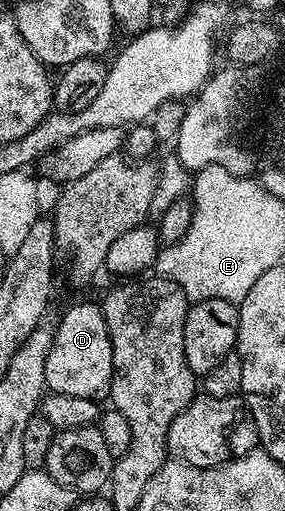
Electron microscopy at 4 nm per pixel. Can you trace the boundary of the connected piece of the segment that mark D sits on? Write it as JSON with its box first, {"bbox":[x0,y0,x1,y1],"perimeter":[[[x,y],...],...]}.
{"bbox":[46,302,114,400],"perimeter":[[[97,302],[78,303],[75,307],[68,308],[63,313],[62,320],[58,325],[56,324],[54,340],[47,357],[46,387],[56,395],[101,400],[103,397],[109,396],[112,380],[114,380],[114,350],[101,306]]]}

